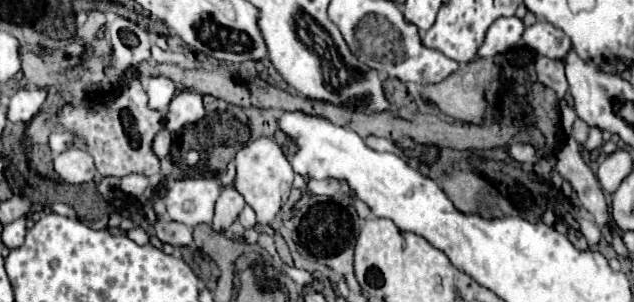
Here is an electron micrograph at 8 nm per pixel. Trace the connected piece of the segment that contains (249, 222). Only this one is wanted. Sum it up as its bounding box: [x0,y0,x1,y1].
[238,205,256,230]

